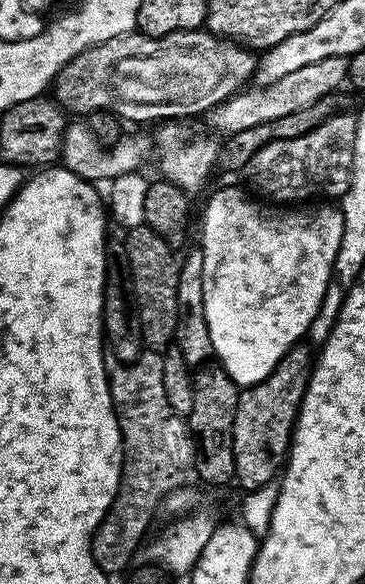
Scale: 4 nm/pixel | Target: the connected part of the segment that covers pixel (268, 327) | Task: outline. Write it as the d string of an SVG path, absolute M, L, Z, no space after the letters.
M222 187L206 203L206 216L202 219L202 244L200 250L204 257L204 317L208 321L208 337L212 341L212 355L215 360L232 377L238 388L251 387L268 377L272 369L307 334L312 321L318 315L324 301L326 286L332 281L336 253L344 237L344 217L341 210L334 205L263 205L253 198L245 199L234 187Z

